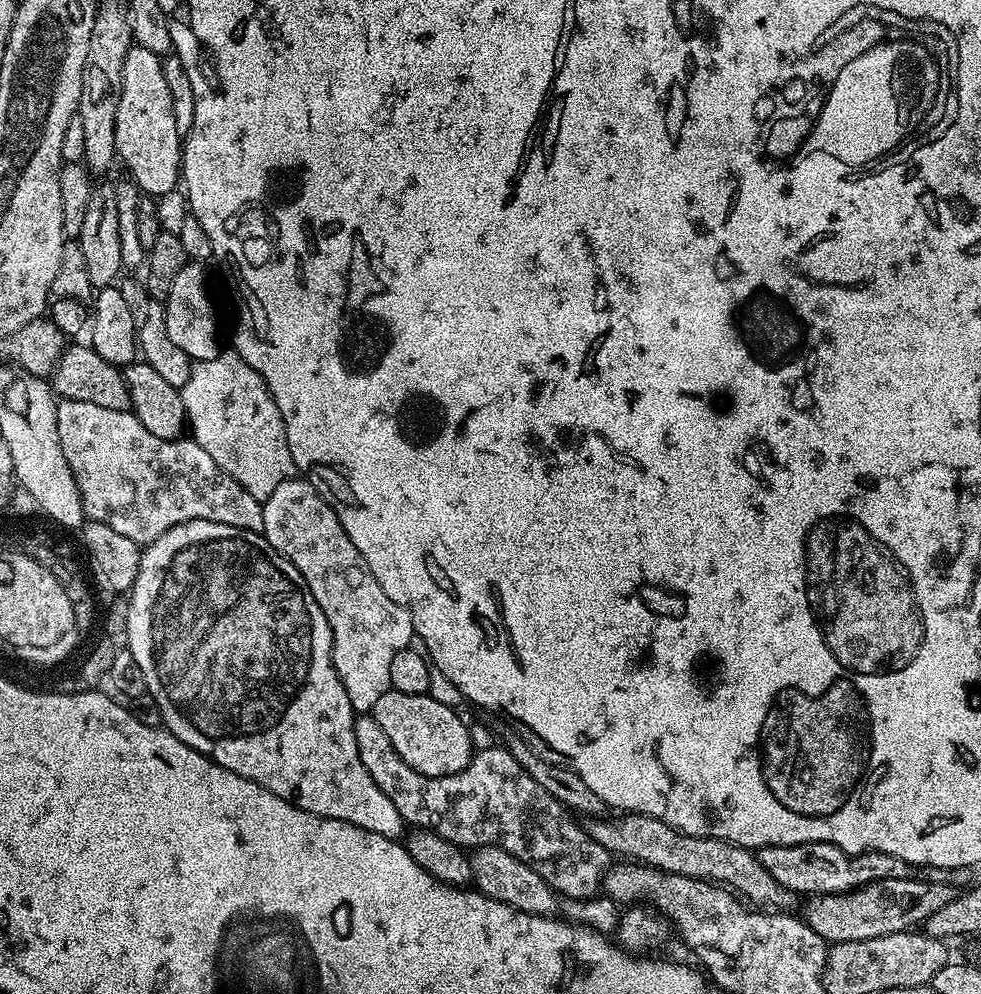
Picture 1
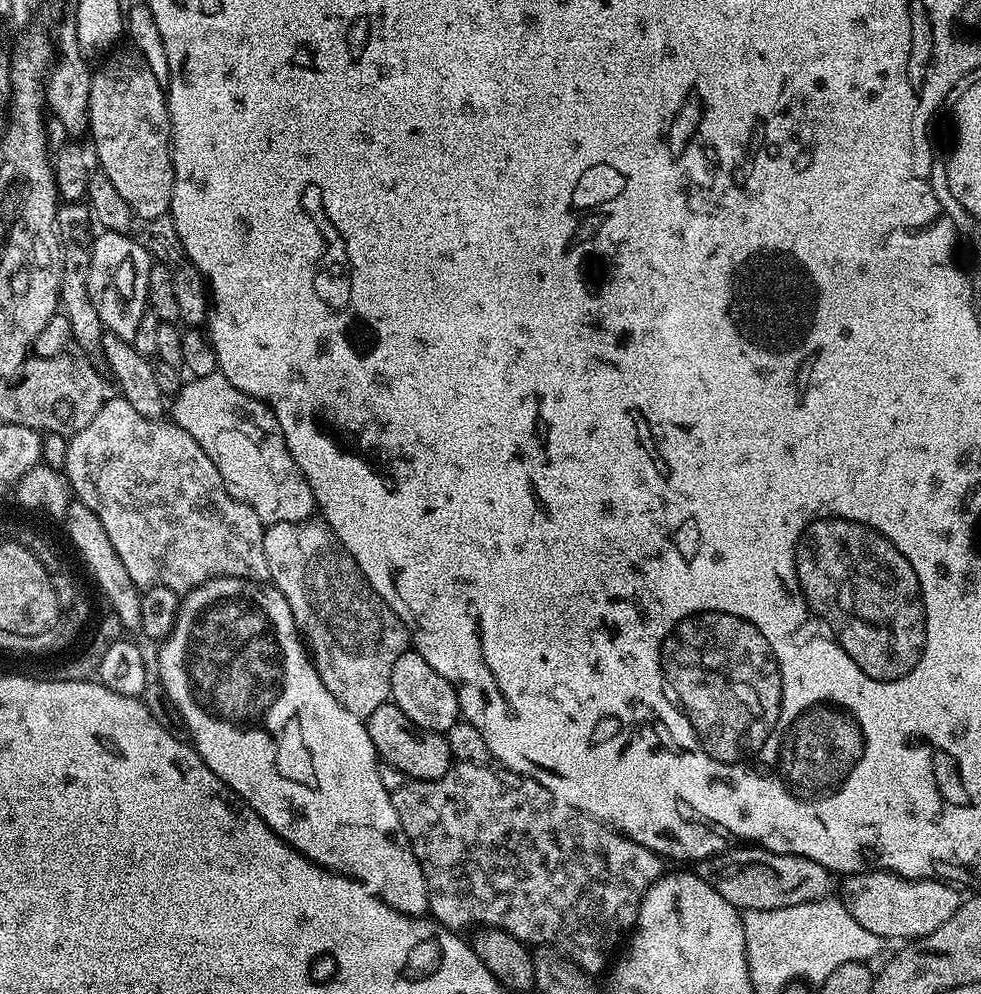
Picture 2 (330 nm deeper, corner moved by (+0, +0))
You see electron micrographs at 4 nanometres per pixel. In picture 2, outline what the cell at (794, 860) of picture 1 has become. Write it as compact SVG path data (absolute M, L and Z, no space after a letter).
M873 870L849 875L844 884L842 902L854 914L854 919L866 926L870 934L878 934L881 941L911 942L929 936L938 926L954 918L962 896L951 883L942 880L907 880L892 872Z

